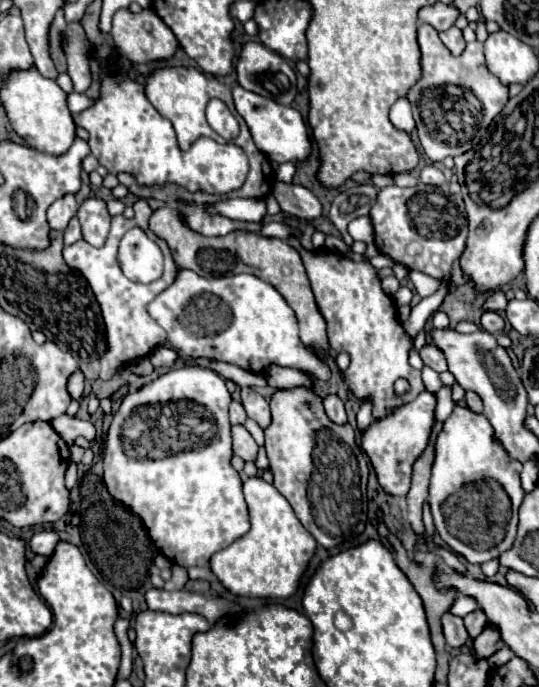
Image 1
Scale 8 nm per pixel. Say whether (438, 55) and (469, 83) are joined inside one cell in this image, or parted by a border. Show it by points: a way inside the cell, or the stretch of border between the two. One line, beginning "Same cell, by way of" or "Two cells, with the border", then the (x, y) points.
Same cell, by way of (453, 64)

